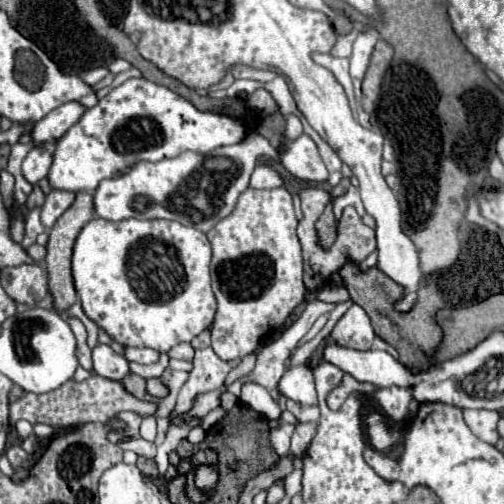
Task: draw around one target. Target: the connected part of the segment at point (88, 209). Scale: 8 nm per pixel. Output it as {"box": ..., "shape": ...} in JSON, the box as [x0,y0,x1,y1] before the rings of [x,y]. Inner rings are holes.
{"box":[46,192,94,310],"shape":[[[78,192],[76,200],[72,202],[72,206],[58,218],[58,222],[54,224],[54,228],[50,230],[50,240],[48,240],[48,254],[46,254],[46,266],[48,266],[48,280],[50,280],[50,292],[54,294],[54,306],[56,310],[66,310],[68,306],[72,306],[78,300],[78,294],[74,290],[74,280],[70,276],[70,262],[72,262],[72,248],[76,242],[78,232],[82,230],[82,226],[86,222],[90,222],[94,218],[94,196],[90,192]]]}

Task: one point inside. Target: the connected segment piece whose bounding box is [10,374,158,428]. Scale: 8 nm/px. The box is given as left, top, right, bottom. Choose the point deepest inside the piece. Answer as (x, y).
(97, 399)

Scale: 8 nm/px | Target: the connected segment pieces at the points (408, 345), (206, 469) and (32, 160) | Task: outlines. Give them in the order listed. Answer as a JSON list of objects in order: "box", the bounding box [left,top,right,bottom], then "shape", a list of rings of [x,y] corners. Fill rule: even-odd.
[{"box":[340,264,446,372],"shape":[[[346,264],[344,270],[340,270],[340,276],[350,292],[350,298],[356,304],[360,304],[366,310],[366,314],[370,316],[376,336],[380,336],[382,340],[386,340],[390,346],[394,346],[400,352],[400,362],[406,368],[410,368],[412,372],[424,372],[432,364],[436,364],[434,352],[442,342],[442,328],[436,322],[436,312],[440,308],[446,308],[446,304],[444,304],[442,294],[434,282],[422,284],[422,288],[418,292],[418,302],[412,308],[412,312],[398,314],[392,310],[392,302],[400,298],[402,288],[398,284],[394,284],[390,278],[386,278],[378,268],[372,268],[368,272],[360,272],[358,266]]]},{"box":[196,466,218,496],"shape":[[[200,466],[196,472],[196,486],[204,490],[208,496],[214,494],[218,482],[218,468],[216,466]]]},{"box":[22,142,56,184],"shape":[[[44,142],[44,144],[34,146],[28,152],[28,156],[22,164],[22,172],[30,184],[36,184],[38,180],[42,180],[48,174],[52,156],[54,156],[54,148],[56,148],[56,142]]]}]

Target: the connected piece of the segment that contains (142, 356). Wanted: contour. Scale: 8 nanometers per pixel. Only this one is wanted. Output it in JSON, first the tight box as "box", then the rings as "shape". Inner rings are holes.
{"box":[124,348,160,364],"shape":[[[126,348],[126,354],[124,356],[128,360],[138,362],[138,364],[154,364],[154,362],[158,362],[160,352],[158,350],[152,350],[152,348]]]}

